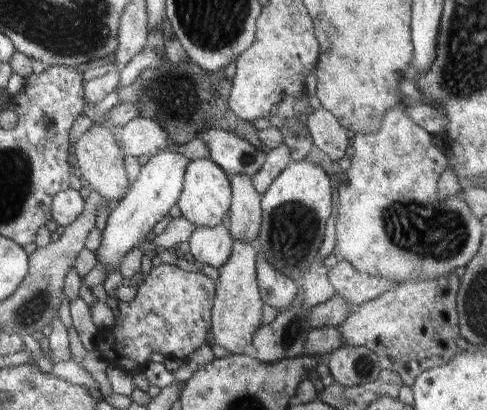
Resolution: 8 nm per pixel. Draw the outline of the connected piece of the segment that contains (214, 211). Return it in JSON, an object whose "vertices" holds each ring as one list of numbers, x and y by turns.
{"vertices":[[212,158,194,160,187,169,184,193,179,209,192,223,199,227,222,225,223,219,230,217,232,211,231,181,228,173,216,165]]}

